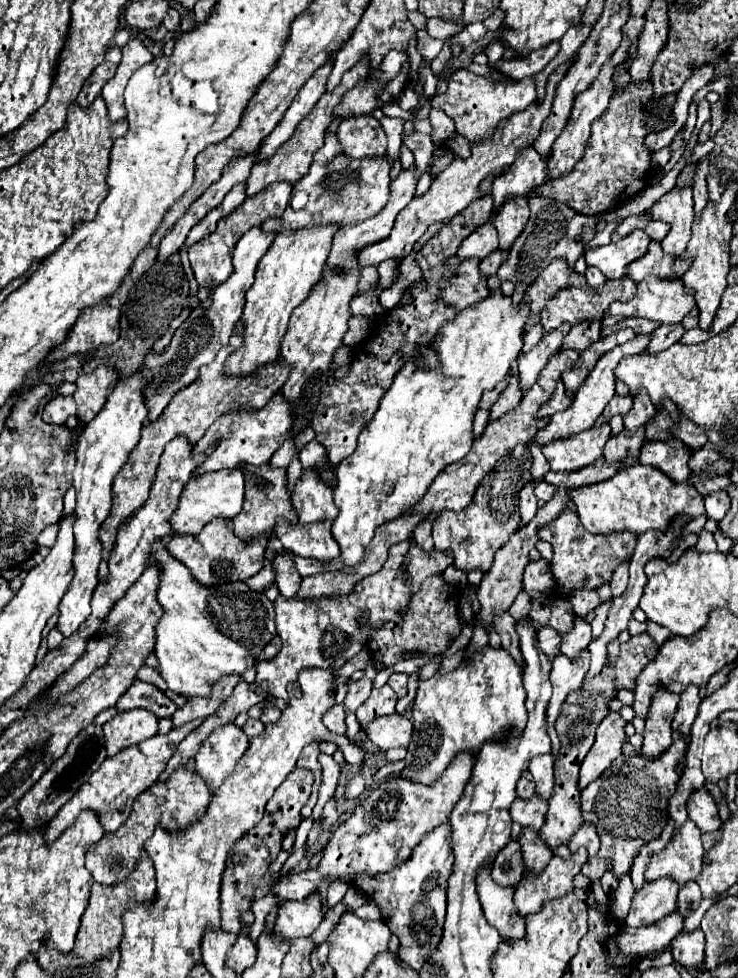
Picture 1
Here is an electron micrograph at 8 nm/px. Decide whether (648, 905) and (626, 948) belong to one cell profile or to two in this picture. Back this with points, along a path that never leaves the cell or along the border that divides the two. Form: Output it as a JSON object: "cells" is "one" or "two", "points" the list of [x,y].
{"cells":"two","points":[[624,925],[633,928],[647,927],[649,924],[658,923],[659,920],[663,919],[663,916],[671,915],[671,912],[674,912],[677,909]]}

